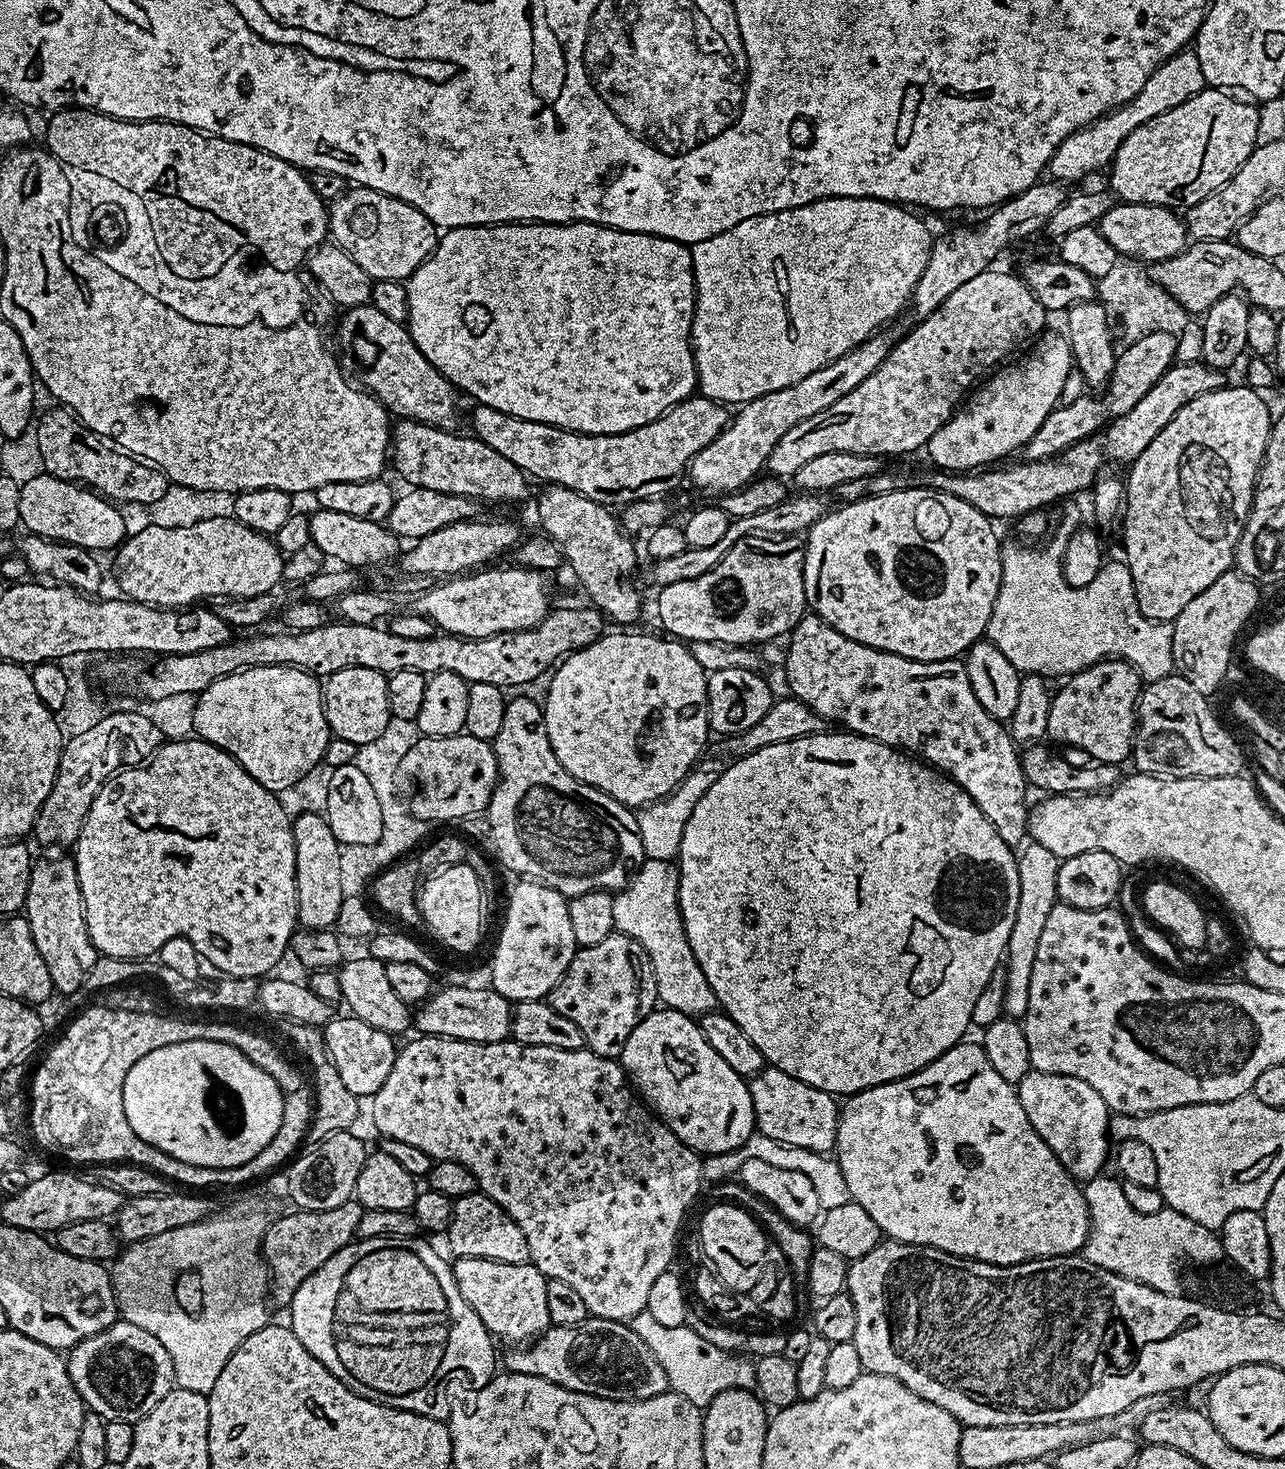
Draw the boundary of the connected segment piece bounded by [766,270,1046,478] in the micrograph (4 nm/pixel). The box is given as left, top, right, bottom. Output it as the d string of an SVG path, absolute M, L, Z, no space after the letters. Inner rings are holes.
M996 271L983 272L978 274L978 278L970 278L970 282L958 286L958 290L954 290L954 294L950 294L950 298L946 298L946 302L942 302L942 306L938 306L938 310L934 310L925 320L921 320L915 325L917 328L909 327L905 331L900 341L890 350L886 362L882 362L882 366L878 366L878 370L874 370L874 374L870 374L870 378L866 378L866 382L854 386L854 390L850 390L850 394L846 394L846 398L838 398L838 402L834 402L834 406L822 410L822 414L814 414L814 418L806 418L806 422L798 422L798 426L794 426L794 430L782 434L778 446L774 446L774 450L770 454L766 465L767 471L776 478L791 478L794 470L799 470L805 462L810 462L813 458L822 454L838 454L841 452L842 454L862 454L863 456L889 458L888 456L900 456L903 452L916 452L919 448L921 451L927 445L928 440L934 438L934 434L938 434L940 427L952 417L954 409L969 395L973 385L983 381L989 373L1001 367L1013 355L1011 352L1015 348L1021 347L1020 349L1023 349L1029 341L1039 337L1045 331L1044 319L1046 319L1046 313L1042 302L1038 302L1038 298L1034 298L1034 294L1030 294L1030 290L1025 286L1019 275L1011 276L1008 272Z

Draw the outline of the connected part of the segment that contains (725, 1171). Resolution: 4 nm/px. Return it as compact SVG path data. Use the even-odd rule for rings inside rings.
M759 1134L751 1136L735 1152L723 1152L717 1156L707 1157L702 1164L703 1179L712 1180L711 1182L727 1181L729 1178L735 1177L739 1173L742 1162L746 1162L750 1158L758 1158L762 1162L779 1166L781 1170L798 1170L798 1174L806 1174L806 1178L810 1178L810 1182L814 1182L814 1190L818 1193L818 1202L824 1212L834 1210L834 1206L846 1206L852 1200L850 1186L846 1186L846 1178L835 1159L829 1158L822 1152L790 1146Z

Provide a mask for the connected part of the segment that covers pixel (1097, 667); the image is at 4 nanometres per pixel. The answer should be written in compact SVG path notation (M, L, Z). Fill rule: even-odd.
M1115 658L1100 660L1081 672L1071 673L1061 684L1064 685L1055 689L1052 698L1048 736L1056 739L1060 746L1086 750L1101 764L1123 765L1123 760L1127 761L1132 755L1132 742L1136 738L1136 704L1142 691L1140 674L1133 664Z

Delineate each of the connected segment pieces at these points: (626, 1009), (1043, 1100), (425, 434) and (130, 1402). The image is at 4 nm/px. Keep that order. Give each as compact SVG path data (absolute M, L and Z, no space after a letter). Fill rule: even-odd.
M613 934L602 938L594 946L580 948L562 978L552 988L550 1002L558 1014L570 1018L582 1030L589 1052L599 1056L619 1057L626 1046L626 1038L638 1026L640 988L636 985L636 968L632 960L644 956L642 946L629 936Z
M1030 1070L1015 1085L1015 1090L1018 1102L1022 1102L1022 1110L1026 1110L1026 1118L1030 1118L1030 1126L1034 1126L1038 1138L1050 1146L1050 1150L1077 1182L1094 1179L1105 1171L1104 1163L1110 1160L1110 1109L1094 1086L1082 1082L1082 1078Z
M403 418L395 421L390 432L390 464L405 480L405 485L426 490L438 490L447 496L468 496L477 502L497 500L500 504L520 504L528 496L529 477L521 468L514 466L507 458L502 458L498 450L490 450L486 442L476 439L471 434L459 436L459 431L435 428L417 420Z
M123 1318L101 1333L78 1342L67 1353L66 1359L68 1373L84 1399L85 1409L98 1414L106 1422L141 1420L172 1392L176 1383L174 1362L170 1362L166 1346L162 1346L154 1334L146 1334L142 1326L134 1326Z

